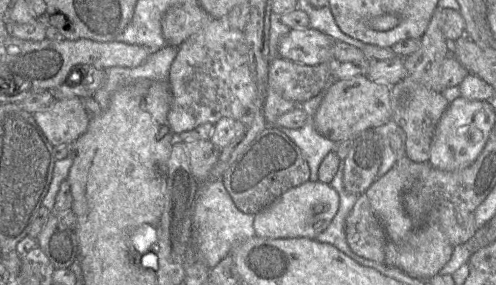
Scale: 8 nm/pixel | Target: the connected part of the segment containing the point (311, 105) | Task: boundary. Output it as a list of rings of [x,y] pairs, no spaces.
[[[331,75],[318,95],[300,105],[307,114],[306,122],[302,127],[297,129],[280,127],[281,130],[301,149],[304,158],[308,162],[310,167],[309,181],[318,180],[318,169],[321,162],[337,145],[335,141],[323,136],[314,127],[315,113],[327,91],[335,82],[335,79],[332,78],[333,76]]]

